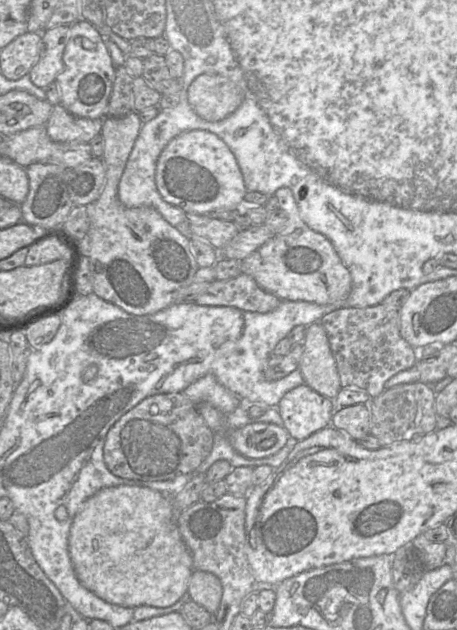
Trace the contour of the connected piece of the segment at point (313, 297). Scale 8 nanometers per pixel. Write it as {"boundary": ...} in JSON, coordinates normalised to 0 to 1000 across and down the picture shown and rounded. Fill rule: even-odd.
{"boundary":[[[611,298],[600,311],[611,327],[628,338],[628,352],[593,379],[527,413],[530,433],[554,440],[573,459],[602,468],[615,478],[672,478],[700,484],[751,481],[768,463],[770,440],[726,384],[707,371],[681,363],[661,349],[652,325],[632,298]]]}

